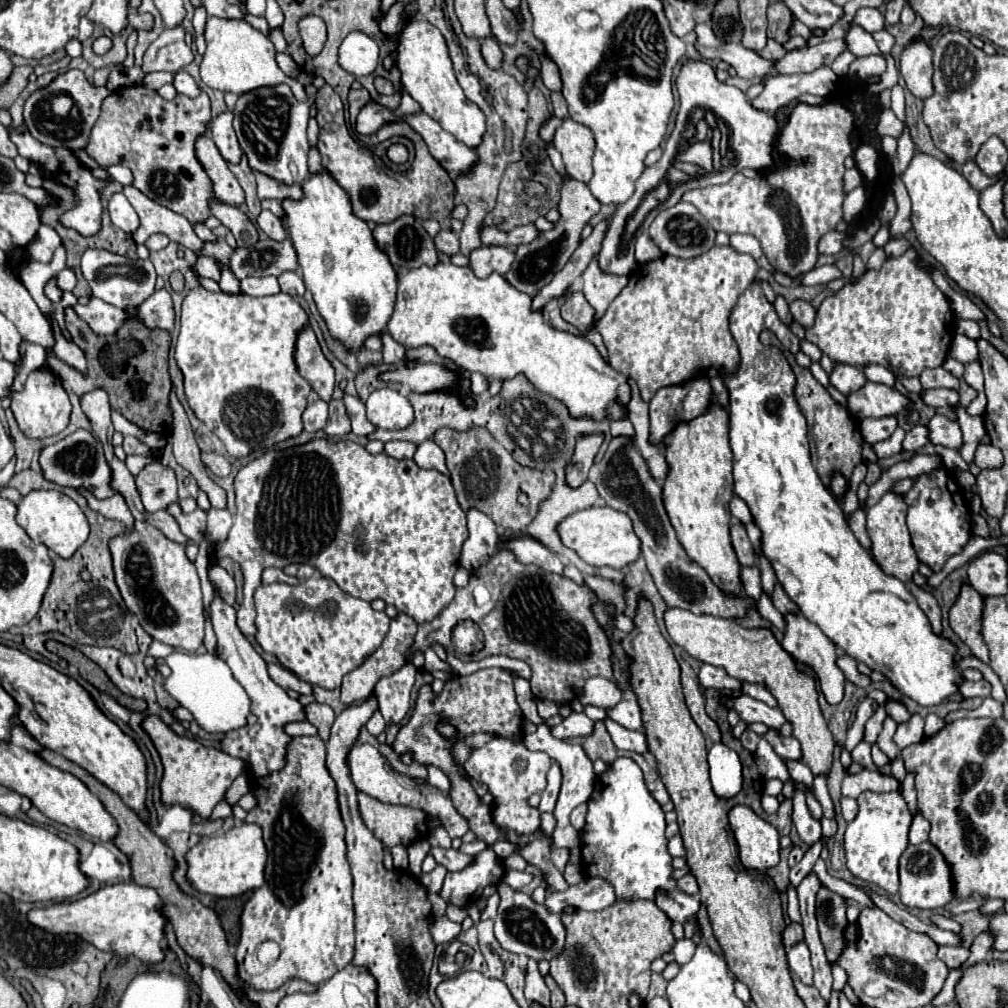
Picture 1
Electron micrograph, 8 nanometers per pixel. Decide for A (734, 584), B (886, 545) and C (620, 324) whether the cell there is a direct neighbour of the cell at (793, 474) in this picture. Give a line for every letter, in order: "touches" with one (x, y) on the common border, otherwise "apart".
A: touches (731, 451)
B: touches (886, 572)
C: touches (732, 334)

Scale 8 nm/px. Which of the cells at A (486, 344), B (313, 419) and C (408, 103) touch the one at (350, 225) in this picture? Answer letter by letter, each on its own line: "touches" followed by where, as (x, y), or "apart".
A: touches (394, 301)
B: apart
C: apart

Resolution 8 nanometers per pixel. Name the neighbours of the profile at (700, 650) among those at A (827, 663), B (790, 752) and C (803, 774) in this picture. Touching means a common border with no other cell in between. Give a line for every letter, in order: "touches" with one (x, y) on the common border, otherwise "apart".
A: touches (789, 652)
B: touches (799, 744)
C: touches (808, 767)

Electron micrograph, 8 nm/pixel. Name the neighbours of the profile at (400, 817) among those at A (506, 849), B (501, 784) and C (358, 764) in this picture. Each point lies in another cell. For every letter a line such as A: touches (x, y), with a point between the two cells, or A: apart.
A: apart
B: apart
C: touches (394, 804)

